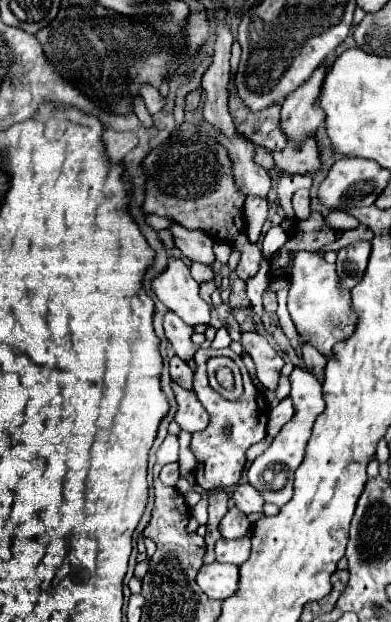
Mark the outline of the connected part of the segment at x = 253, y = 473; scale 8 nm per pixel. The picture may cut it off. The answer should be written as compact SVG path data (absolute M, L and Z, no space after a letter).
M296 367L290 375L290 383L292 383L290 399L292 399L292 405L294 405L294 417L282 427L282 431L276 435L276 439L266 449L266 453L260 455L248 469L250 485L262 493L266 503L274 503L278 507L286 505L294 495L294 471L304 461L306 443L308 443L308 437L312 433L312 425L316 423L316 417L320 417L320 413L324 411L322 385L312 373Z

